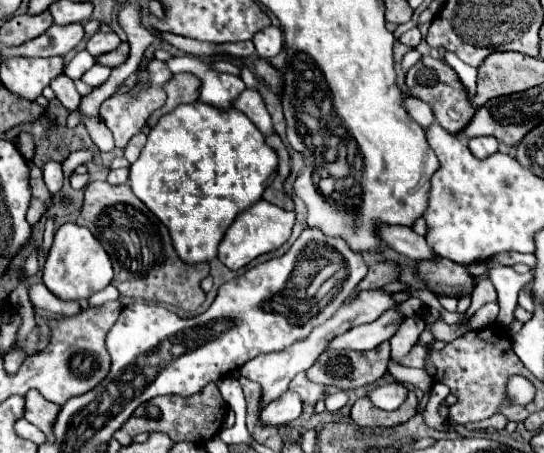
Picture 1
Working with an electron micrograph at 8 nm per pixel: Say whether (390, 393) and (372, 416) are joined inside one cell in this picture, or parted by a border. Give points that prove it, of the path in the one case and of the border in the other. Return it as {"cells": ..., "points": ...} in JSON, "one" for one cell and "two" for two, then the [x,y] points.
{"cells":"two","points":[[367,396],[376,407],[384,411],[395,411],[407,401],[410,392]]}

